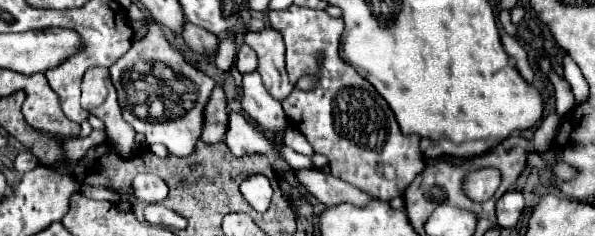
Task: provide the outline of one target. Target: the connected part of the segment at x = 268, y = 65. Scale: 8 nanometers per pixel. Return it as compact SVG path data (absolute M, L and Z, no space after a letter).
M267 27L263 31L245 31L243 43L253 47L259 55L259 67L263 85L269 89L269 95L283 101L291 93L291 83L285 71L285 47L279 31Z

